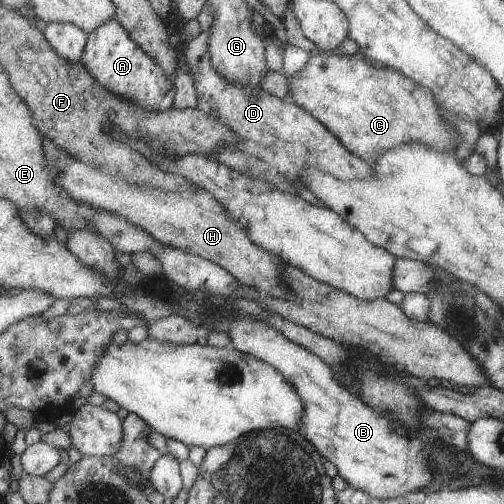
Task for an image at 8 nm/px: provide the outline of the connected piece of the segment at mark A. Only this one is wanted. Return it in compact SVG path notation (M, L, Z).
M117 19L109 20L89 33L82 63L89 69L91 76L107 90L127 98L129 102L139 104L149 112L165 112L171 110L175 104L175 82L149 53L135 42L134 37Z

